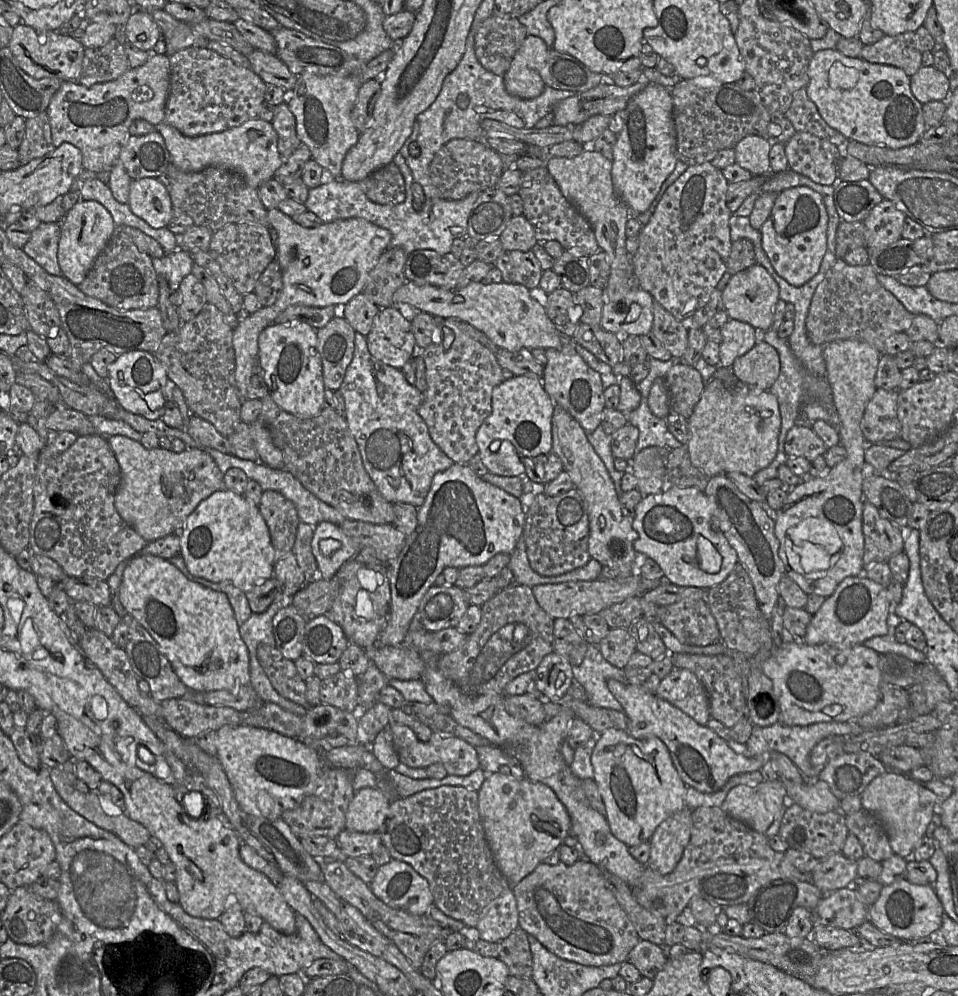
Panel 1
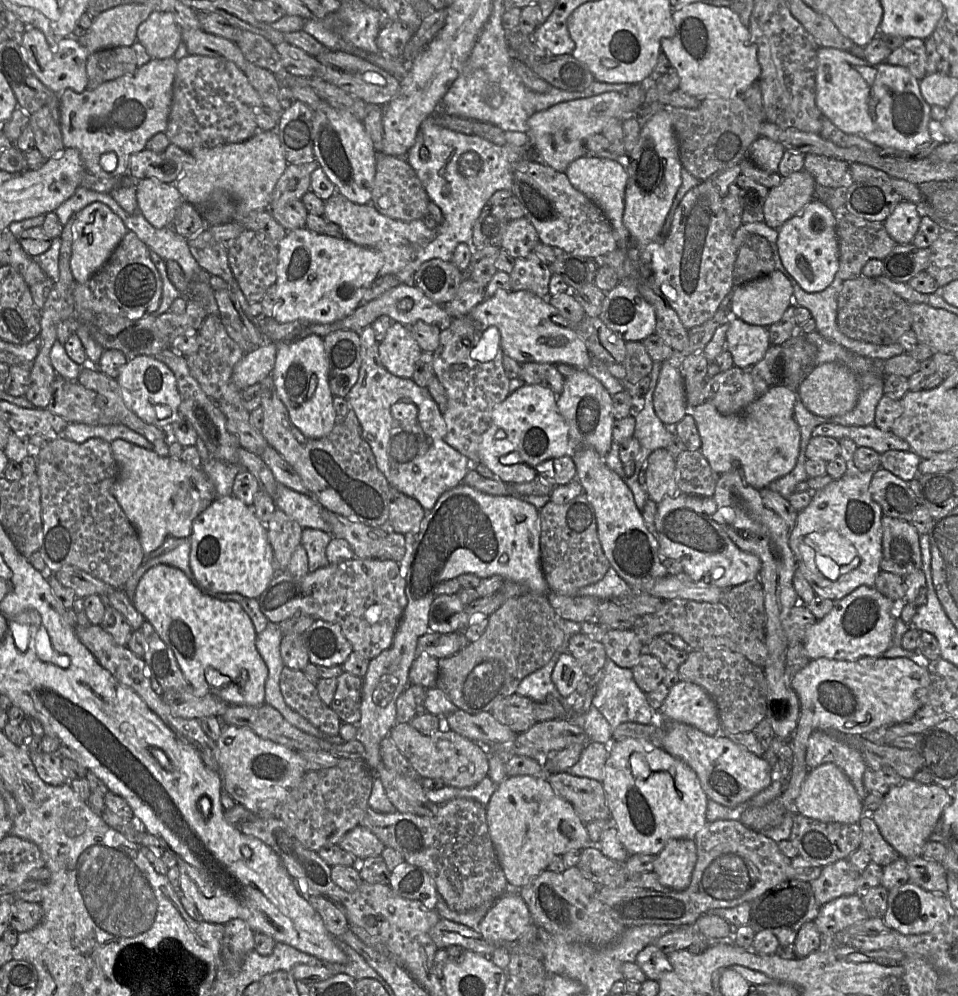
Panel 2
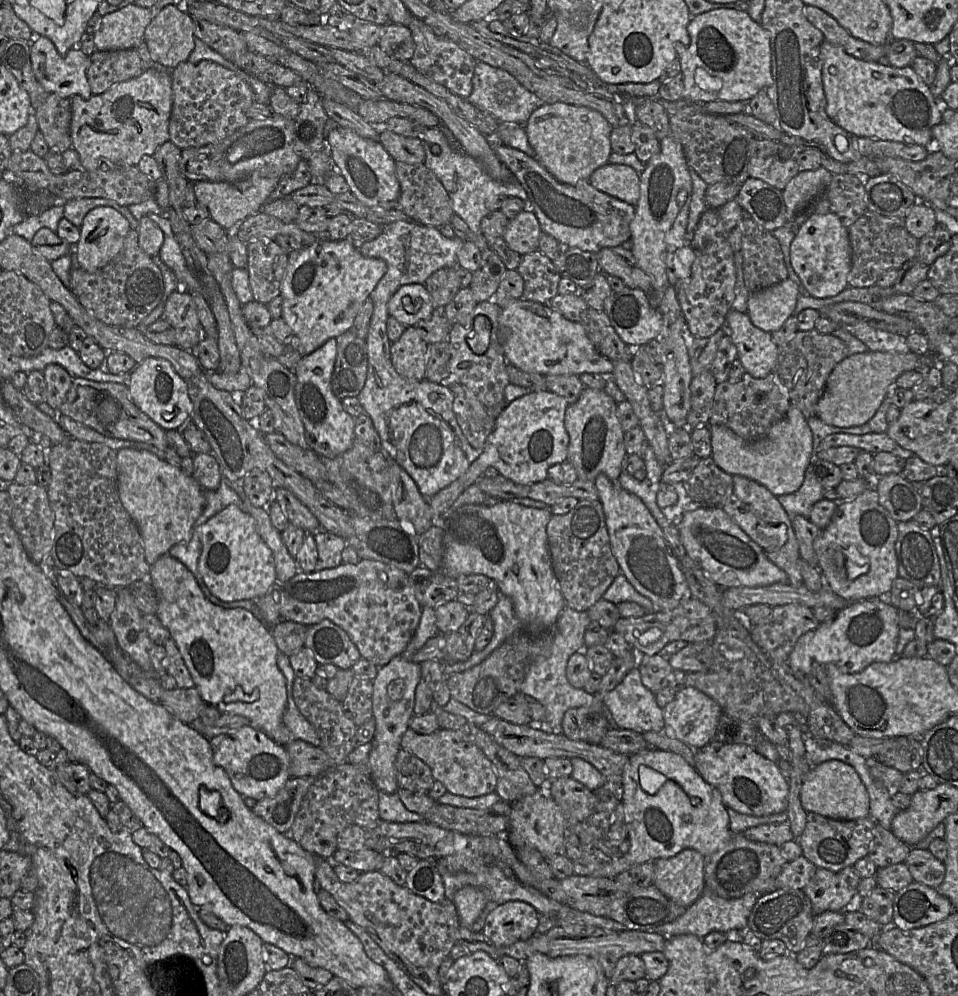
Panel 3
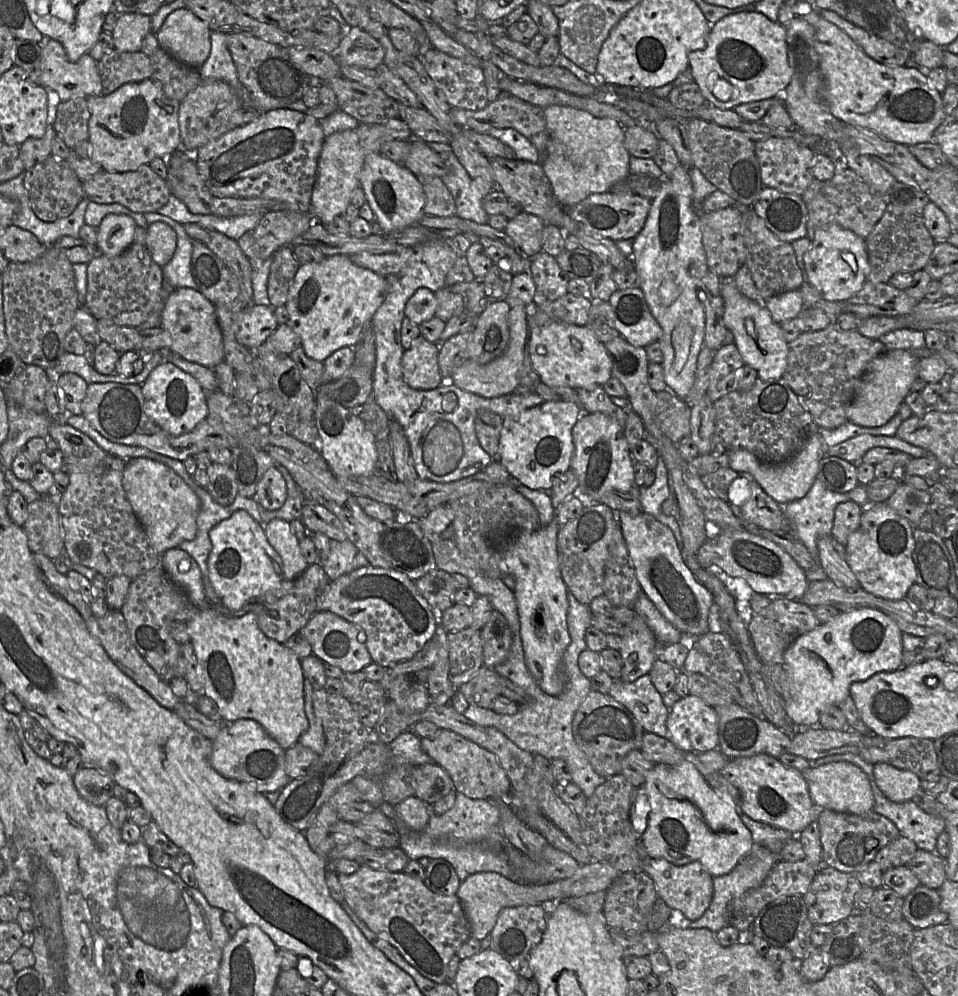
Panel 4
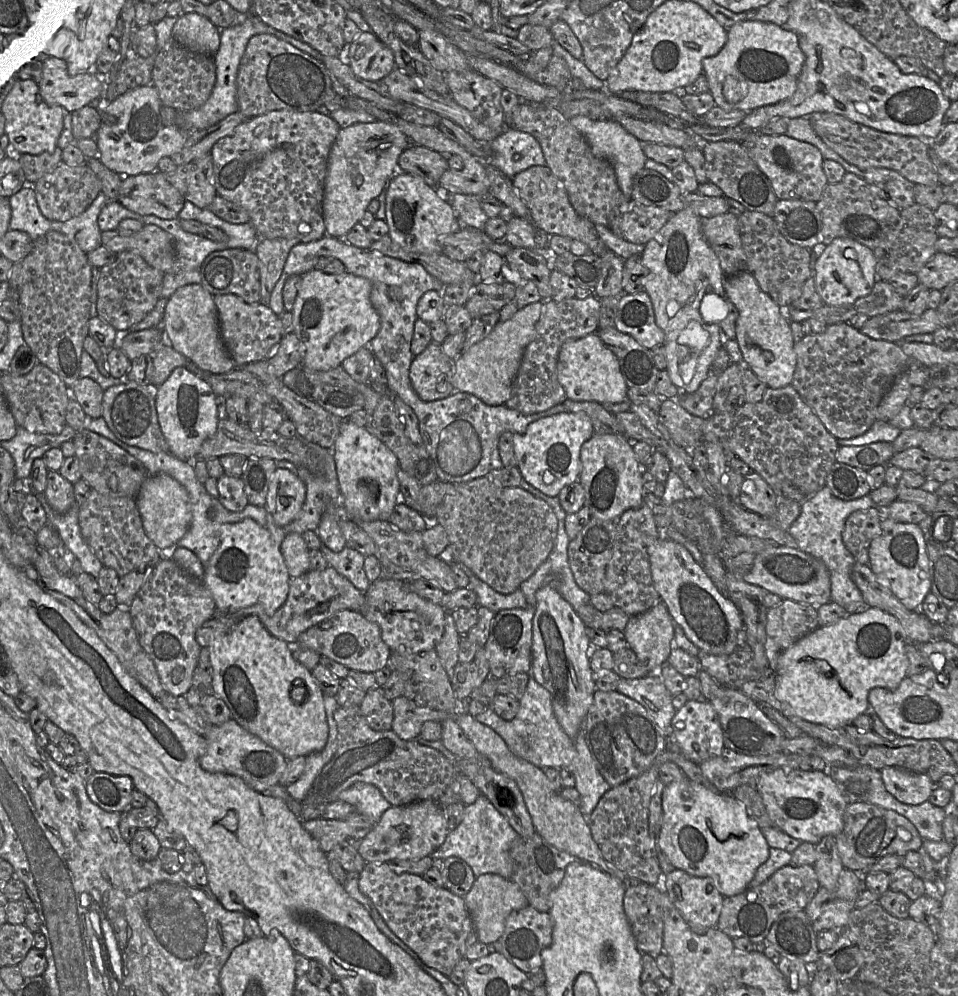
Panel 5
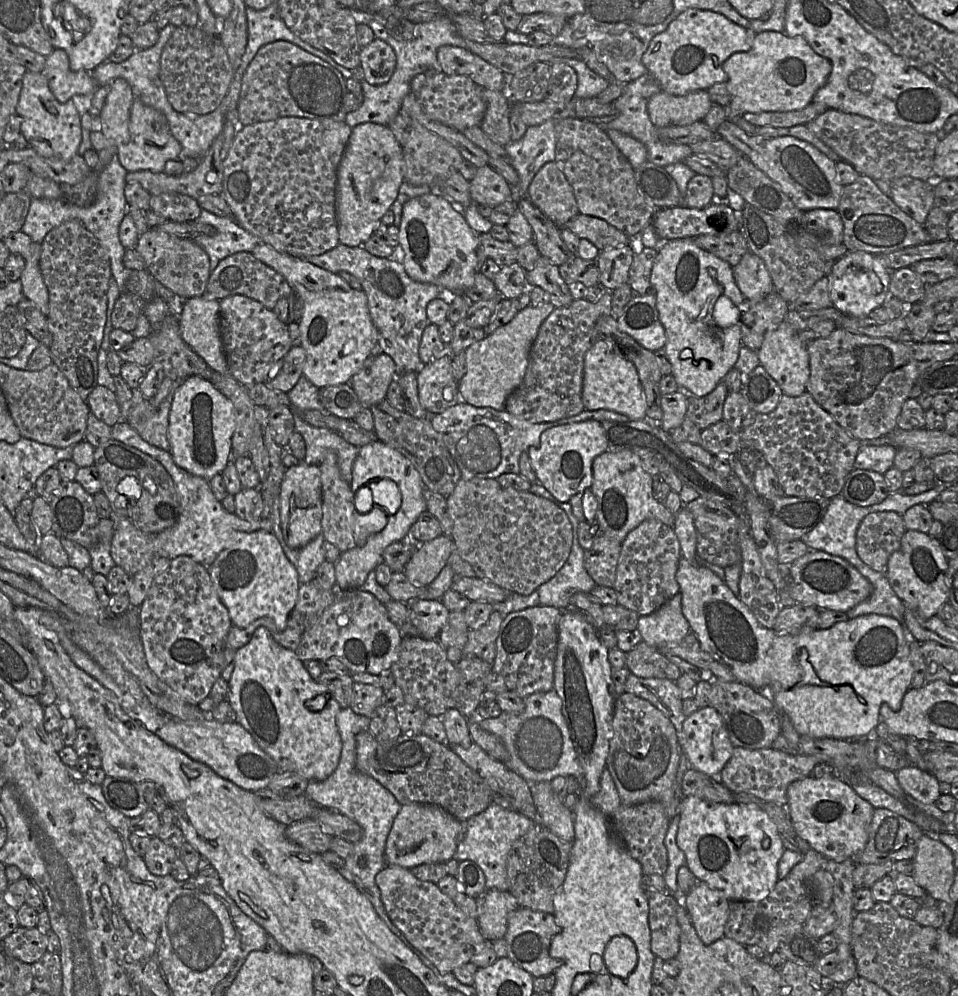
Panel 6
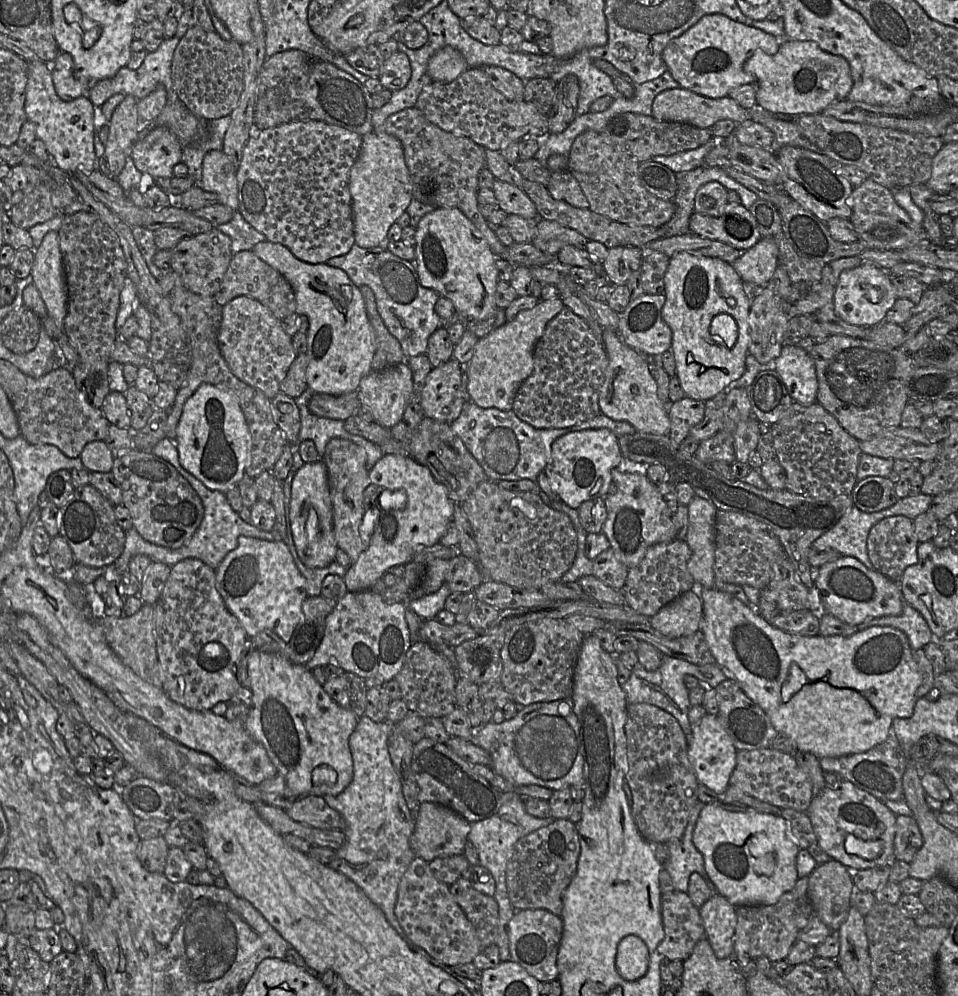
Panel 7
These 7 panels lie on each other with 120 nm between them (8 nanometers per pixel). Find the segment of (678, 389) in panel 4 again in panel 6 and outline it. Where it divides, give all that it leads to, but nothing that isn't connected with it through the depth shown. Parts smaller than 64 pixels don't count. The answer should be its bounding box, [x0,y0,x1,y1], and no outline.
[650,239,745,397]

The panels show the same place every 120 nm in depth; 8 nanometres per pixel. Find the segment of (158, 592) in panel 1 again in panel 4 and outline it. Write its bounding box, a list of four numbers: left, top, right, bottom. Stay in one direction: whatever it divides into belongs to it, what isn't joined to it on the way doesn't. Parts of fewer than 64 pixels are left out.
[160,547,309,751]

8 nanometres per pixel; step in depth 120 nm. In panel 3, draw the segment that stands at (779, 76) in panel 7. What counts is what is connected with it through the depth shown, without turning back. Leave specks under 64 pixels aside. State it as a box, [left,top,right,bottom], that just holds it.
[675,8,772,103]

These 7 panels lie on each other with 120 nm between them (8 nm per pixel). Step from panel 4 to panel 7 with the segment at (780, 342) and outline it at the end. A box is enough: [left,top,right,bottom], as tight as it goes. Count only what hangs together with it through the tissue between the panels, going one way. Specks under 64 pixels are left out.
[731,238,818,406]

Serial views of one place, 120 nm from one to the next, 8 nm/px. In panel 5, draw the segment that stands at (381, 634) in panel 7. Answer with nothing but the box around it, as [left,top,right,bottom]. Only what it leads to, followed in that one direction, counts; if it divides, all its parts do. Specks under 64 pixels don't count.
[297,610,392,673]

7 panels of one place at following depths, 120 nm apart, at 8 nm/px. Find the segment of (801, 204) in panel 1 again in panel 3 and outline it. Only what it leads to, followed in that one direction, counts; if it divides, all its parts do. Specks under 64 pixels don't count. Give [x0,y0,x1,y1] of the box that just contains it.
[790,213,851,298]

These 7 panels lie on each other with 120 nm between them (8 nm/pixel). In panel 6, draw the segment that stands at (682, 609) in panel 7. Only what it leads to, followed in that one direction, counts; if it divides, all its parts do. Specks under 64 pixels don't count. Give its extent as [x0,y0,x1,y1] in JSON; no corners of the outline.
[636,593,691,649]

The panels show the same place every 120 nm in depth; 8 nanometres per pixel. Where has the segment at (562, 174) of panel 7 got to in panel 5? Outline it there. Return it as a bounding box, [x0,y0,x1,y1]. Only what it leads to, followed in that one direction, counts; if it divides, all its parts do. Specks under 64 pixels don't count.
[511,165,607,255]

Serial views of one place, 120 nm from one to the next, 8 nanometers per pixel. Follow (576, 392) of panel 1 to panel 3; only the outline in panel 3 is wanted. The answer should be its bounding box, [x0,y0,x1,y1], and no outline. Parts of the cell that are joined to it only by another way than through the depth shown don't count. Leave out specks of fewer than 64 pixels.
[565,387,628,483]

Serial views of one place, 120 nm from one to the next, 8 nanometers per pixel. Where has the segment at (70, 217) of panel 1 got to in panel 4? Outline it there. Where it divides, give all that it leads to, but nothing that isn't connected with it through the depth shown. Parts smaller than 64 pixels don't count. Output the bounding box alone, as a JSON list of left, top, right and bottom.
[96,214,135,257]

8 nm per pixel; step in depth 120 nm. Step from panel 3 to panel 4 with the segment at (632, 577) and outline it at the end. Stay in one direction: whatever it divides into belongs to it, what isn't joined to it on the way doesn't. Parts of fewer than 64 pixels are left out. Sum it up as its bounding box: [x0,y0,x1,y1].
[616,513,713,637]

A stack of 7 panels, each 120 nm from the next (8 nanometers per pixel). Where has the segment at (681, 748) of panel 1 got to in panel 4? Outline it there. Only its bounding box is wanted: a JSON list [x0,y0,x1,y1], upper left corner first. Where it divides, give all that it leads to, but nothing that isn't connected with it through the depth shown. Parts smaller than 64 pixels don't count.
[720,754,824,835]

